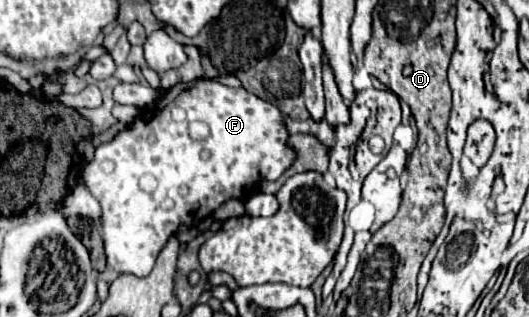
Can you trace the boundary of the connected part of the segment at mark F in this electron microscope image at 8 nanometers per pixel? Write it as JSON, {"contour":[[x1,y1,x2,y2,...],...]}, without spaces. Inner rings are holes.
{"contour":[[201,77,173,85,153,107,145,107,141,113,143,115,139,115,127,129,119,131,113,141,101,143,95,149,95,159,87,163,83,171,85,185,99,199,103,209,101,231,107,265,111,265,117,273,129,273,135,277,149,275,157,255,163,251,169,237,177,235,181,225,197,227,229,199,235,197,243,201,249,191,257,193,265,179,277,181,297,159,297,151,289,145,291,135,287,131,285,113,249,93,245,87,227,87,217,79],[173,105,183,109,183,117,177,119,173,115],[201,151,209,151,209,157,203,159,199,155]]}

